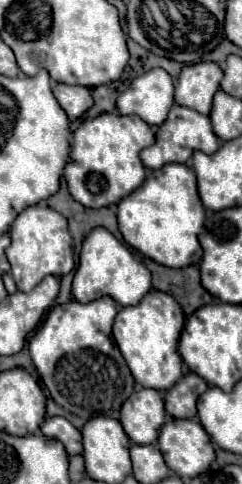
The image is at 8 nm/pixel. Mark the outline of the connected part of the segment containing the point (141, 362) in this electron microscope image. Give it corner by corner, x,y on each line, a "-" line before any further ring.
151,289
139,305
123,307
113,323
113,339
125,357
127,367
131,369
133,379
149,389
167,391
175,381
179,381
183,361
177,353
179,333
183,329
185,315
179,307
179,303
169,295

